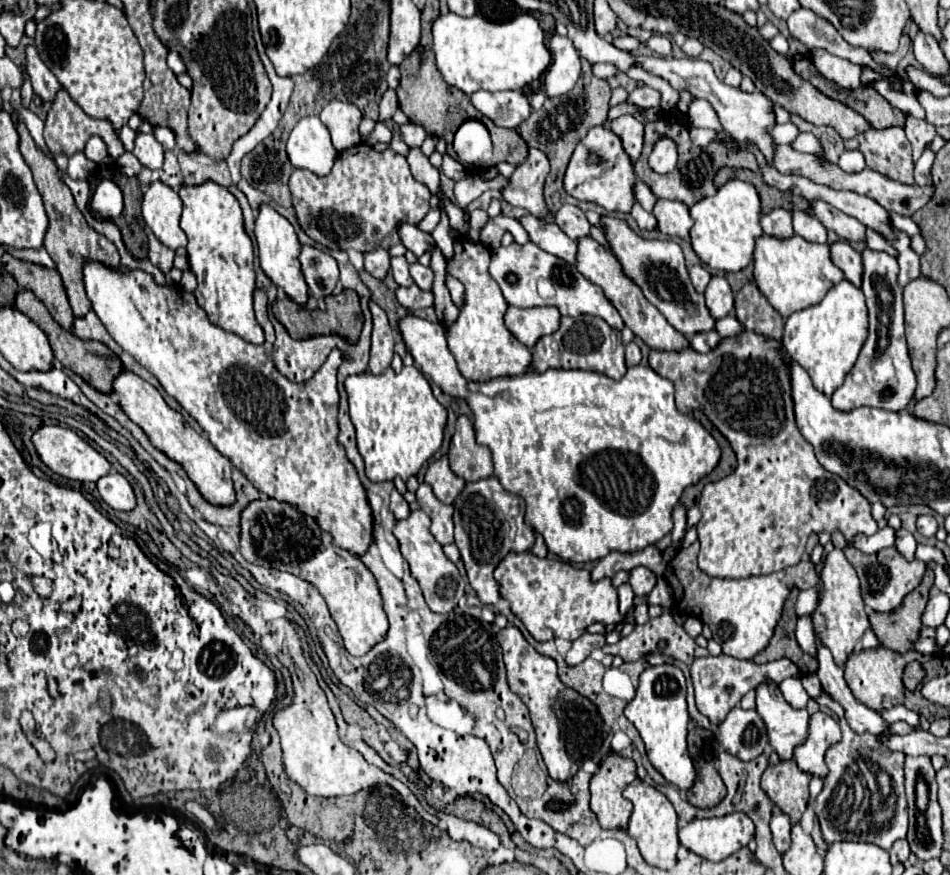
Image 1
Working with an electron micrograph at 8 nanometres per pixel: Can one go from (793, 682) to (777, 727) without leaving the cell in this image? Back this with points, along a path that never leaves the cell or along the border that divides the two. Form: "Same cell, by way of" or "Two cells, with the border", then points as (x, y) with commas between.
Two cells, with the border (778, 684), (778, 689), (780, 689), (780, 691), (782, 692), (784, 699), (792, 707), (794, 707), (794, 709), (806, 708)

